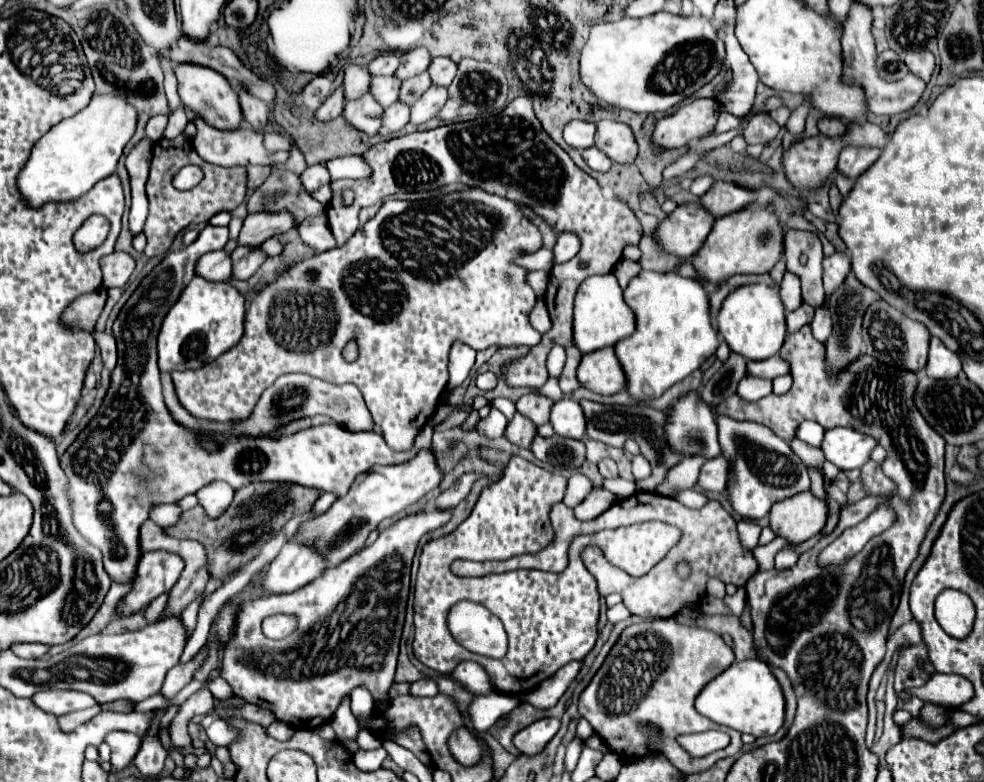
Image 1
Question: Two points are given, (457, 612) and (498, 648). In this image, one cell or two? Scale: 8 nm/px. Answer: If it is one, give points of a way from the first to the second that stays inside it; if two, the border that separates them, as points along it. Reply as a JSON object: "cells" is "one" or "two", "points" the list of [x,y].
{"cells":"one","points":[[492,629]]}

